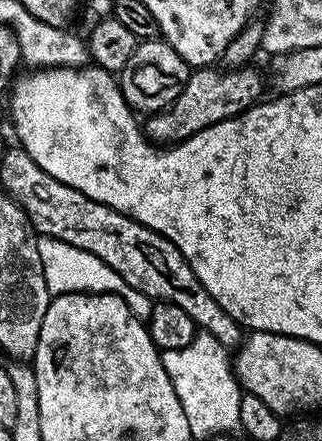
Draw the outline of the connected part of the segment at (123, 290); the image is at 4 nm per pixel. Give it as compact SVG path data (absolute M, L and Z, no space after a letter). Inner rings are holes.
M47 237L38 238L38 257L42 257L42 273L46 277L46 289L49 296L55 297L66 293L110 293L120 295L130 305L130 309L139 319L147 320L153 300L147 299L138 289L126 285L102 257L94 257L94 253L86 253L86 249L74 249L74 245L66 245L66 241L49 239Z

